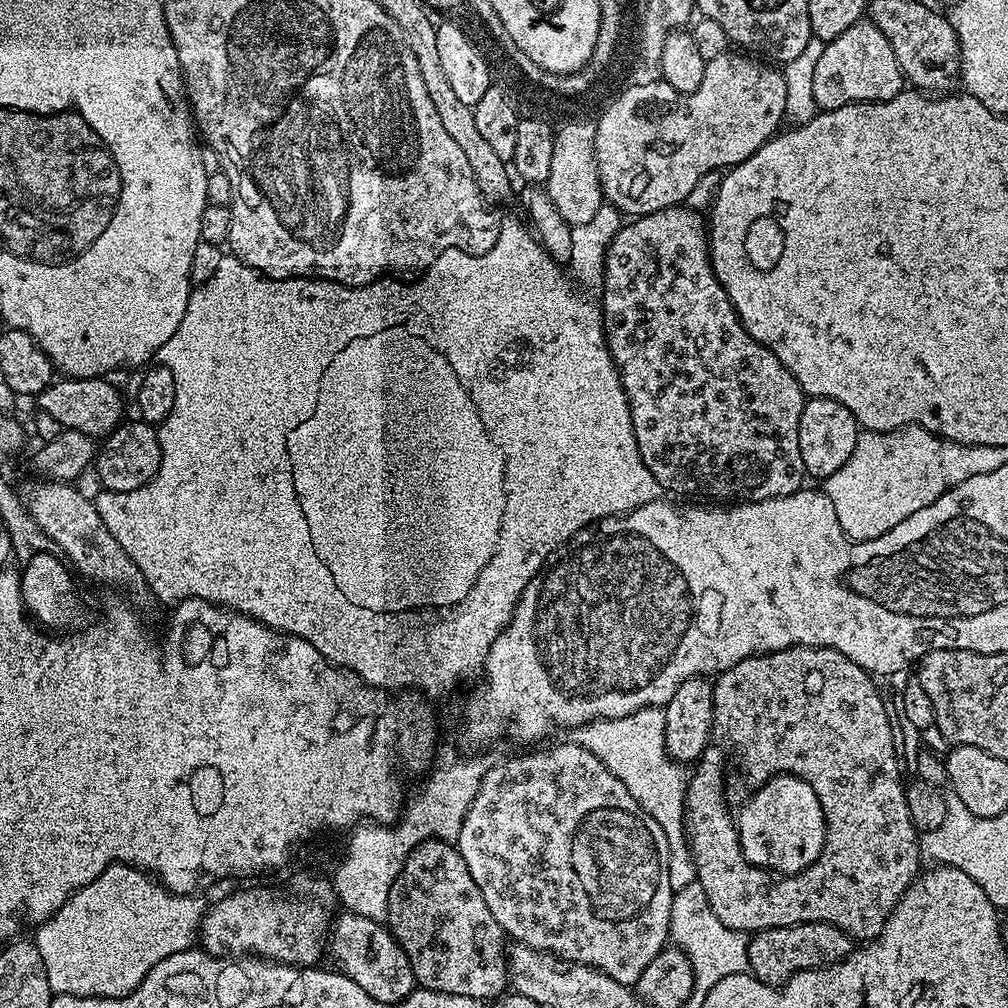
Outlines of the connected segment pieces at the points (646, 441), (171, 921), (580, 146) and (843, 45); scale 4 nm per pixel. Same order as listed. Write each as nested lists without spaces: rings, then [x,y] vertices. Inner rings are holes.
[[[677,206],[637,215],[631,222],[633,224],[625,223],[608,243],[598,304],[602,309],[604,343],[607,344],[608,353],[612,355],[612,361],[616,364],[620,382],[628,399],[634,438],[638,442],[638,454],[642,454],[646,470],[650,470],[653,480],[659,482],[661,489],[685,492],[688,495],[685,497],[688,498],[695,497],[692,496],[695,492],[701,492],[704,496],[717,496],[720,499],[717,501],[720,502],[747,502],[789,496],[800,491],[805,487],[806,473],[802,462],[802,450],[798,450],[798,422],[802,418],[806,393],[798,386],[794,374],[790,374],[790,370],[786,370],[786,366],[778,362],[775,354],[764,344],[750,338],[748,331],[740,325],[740,316],[732,307],[731,298],[718,282],[712,269],[705,217],[687,206]]]
[[[114,863],[106,870],[102,870],[102,874],[94,878],[94,882],[79,888],[49,920],[45,920],[35,929],[34,943],[38,954],[42,954],[42,966],[46,966],[46,978],[50,982],[53,993],[61,996],[105,996],[106,998],[118,998],[130,994],[144,981],[146,974],[150,974],[150,970],[154,970],[154,966],[162,962],[162,958],[170,958],[170,954],[178,954],[193,947],[200,930],[200,919],[204,917],[206,911],[205,901],[200,901],[198,897],[199,895],[196,894],[171,892],[169,888],[165,888],[163,884],[153,879],[149,873],[142,872],[130,864]]]
[[[572,120],[554,132],[554,152],[550,158],[546,187],[550,202],[572,227],[589,221],[605,203],[595,155],[595,132],[596,125],[592,120]]]
[[[861,22],[850,26],[846,30],[842,30],[842,34],[838,34],[838,38],[827,41],[822,50],[822,58],[818,58],[818,66],[814,69],[814,102],[817,109],[833,112],[835,108],[841,108],[847,104],[874,104],[878,100],[889,100],[894,98],[900,92],[905,91],[906,81],[903,74],[900,73],[900,67],[898,66],[898,58],[894,58],[894,50],[890,46],[890,42],[886,42],[886,38],[882,34],[882,30],[878,30],[871,22]]]

